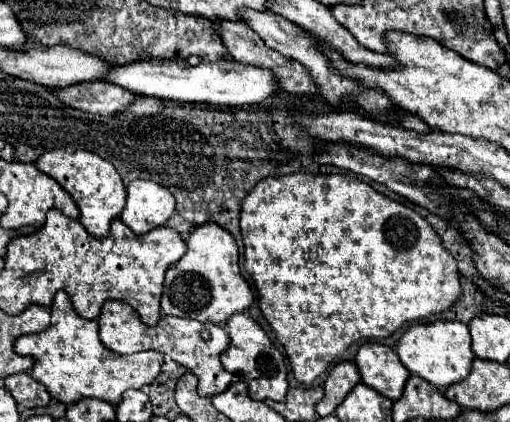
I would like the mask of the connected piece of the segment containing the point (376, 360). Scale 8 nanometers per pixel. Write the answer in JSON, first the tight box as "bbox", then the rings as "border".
{"bbox":[354,343,410,401],"border":[[[364,343],[354,361],[366,385],[376,389],[380,395],[388,395],[392,401],[402,397],[410,373],[400,363],[394,349],[380,343]]]}

